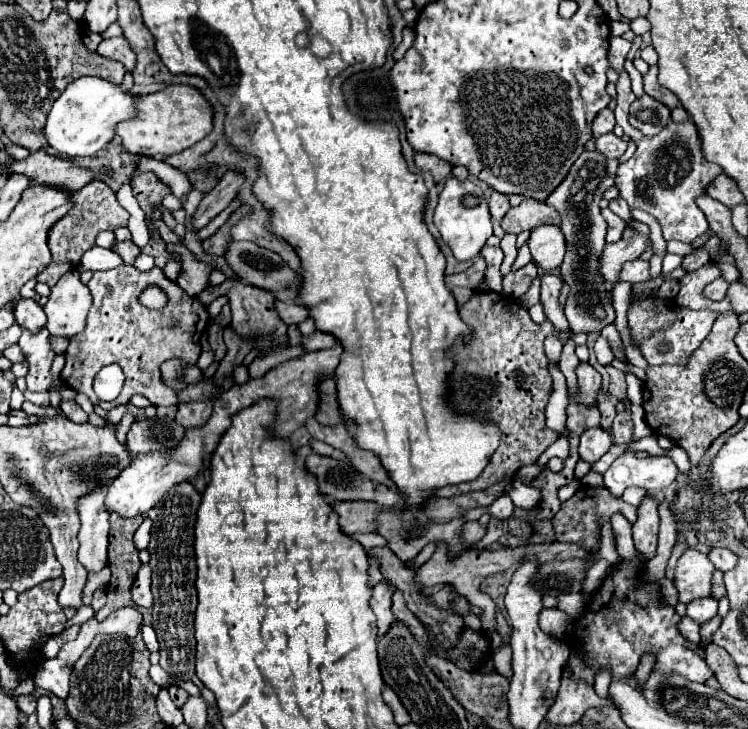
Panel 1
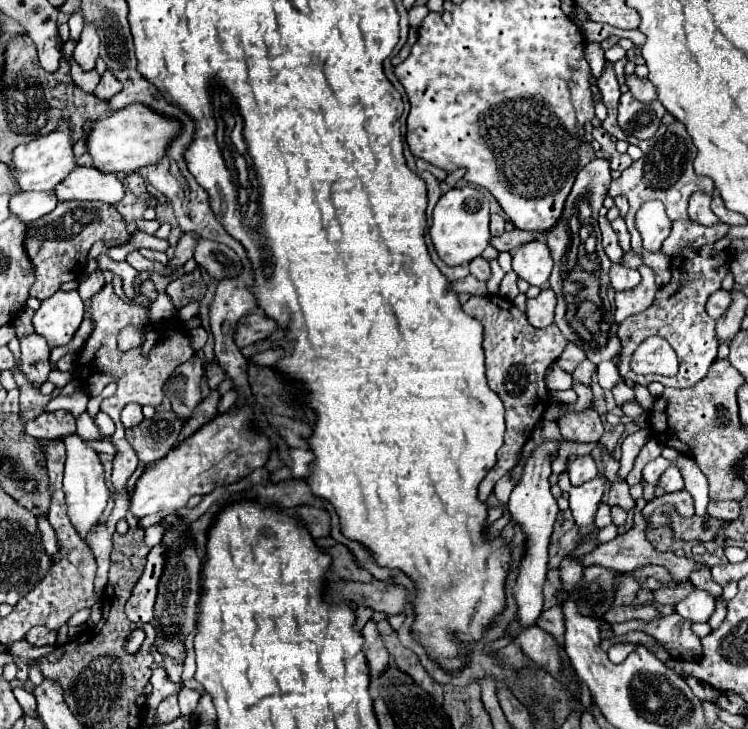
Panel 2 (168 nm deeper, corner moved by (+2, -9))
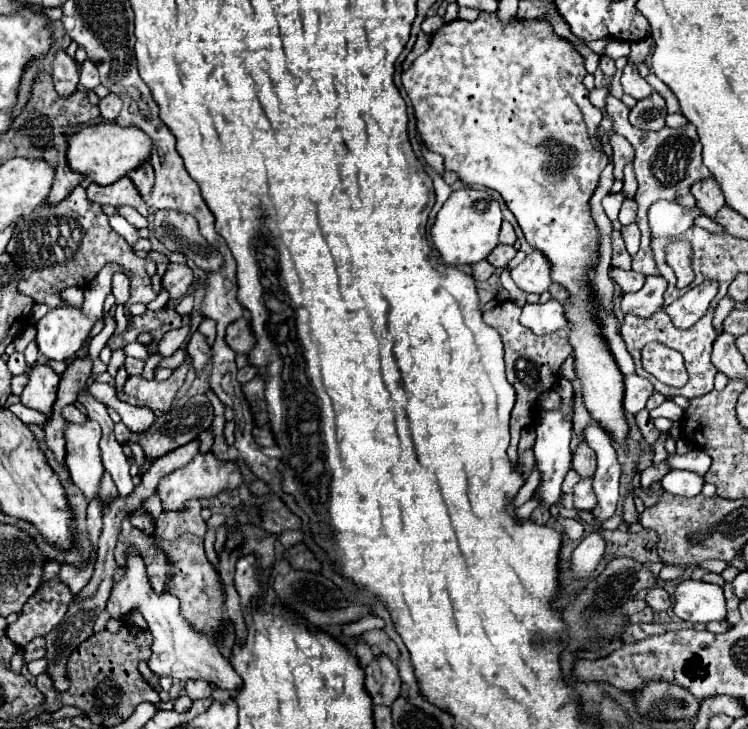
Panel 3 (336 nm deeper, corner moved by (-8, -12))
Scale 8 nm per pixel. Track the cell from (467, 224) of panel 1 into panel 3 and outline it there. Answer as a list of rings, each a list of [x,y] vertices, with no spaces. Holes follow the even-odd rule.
[[[460,188],[440,208],[432,226],[432,242],[446,264],[476,264],[484,260],[498,244],[500,234],[500,204],[486,190]]]

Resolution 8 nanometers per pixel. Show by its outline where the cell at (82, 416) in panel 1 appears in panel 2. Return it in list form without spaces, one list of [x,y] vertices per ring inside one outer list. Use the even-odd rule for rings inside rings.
[[[70,411],[42,413],[26,423],[26,433],[36,439],[56,439],[76,433],[76,419]]]

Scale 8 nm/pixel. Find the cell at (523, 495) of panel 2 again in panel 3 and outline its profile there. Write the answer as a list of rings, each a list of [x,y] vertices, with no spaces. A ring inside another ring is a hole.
[[[564,378],[558,380],[556,392],[562,396],[562,408],[552,410],[552,412],[542,412],[540,418],[536,420],[536,444],[534,444],[534,456],[536,456],[536,468],[540,470],[540,484],[534,490],[532,500],[536,500],[540,506],[552,506],[560,500],[562,496],[562,480],[566,472],[572,468],[572,452],[570,452],[570,442],[572,442],[572,384]]]

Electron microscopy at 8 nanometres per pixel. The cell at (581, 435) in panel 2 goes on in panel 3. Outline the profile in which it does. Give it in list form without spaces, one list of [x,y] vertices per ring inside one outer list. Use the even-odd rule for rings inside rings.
[[[580,442],[576,452],[574,452],[574,458],[572,458],[572,468],[582,476],[592,476],[594,470],[596,470],[596,454],[592,452],[592,448],[586,444],[586,442]]]

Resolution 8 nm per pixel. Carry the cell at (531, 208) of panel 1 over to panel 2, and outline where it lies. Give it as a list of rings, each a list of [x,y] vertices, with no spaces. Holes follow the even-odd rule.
[[[514,229],[514,231],[506,231],[506,233],[498,235],[498,237],[492,237],[492,239],[490,239],[490,245],[492,245],[498,253],[502,253],[502,251],[512,251],[512,249],[520,247],[522,243],[532,241],[532,239],[540,239],[540,233],[528,233],[528,231],[518,231],[518,229]]]

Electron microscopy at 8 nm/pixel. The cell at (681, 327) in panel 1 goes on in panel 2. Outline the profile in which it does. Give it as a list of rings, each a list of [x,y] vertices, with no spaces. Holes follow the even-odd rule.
[[[686,245],[684,249],[678,251],[678,255],[672,257],[670,283],[658,289],[654,303],[646,311],[642,311],[638,315],[630,315],[618,325],[618,337],[622,341],[622,359],[618,363],[618,371],[624,379],[630,379],[644,387],[658,381],[664,387],[686,389],[686,387],[696,385],[702,377],[706,377],[712,361],[716,359],[716,351],[718,351],[714,319],[710,319],[706,313],[706,301],[708,301],[710,293],[720,289],[722,279],[726,277],[728,269],[730,269],[730,261],[732,261],[732,251],[730,249],[718,251],[718,249],[714,249],[714,245],[706,245],[706,247]],[[650,335],[664,337],[676,351],[678,363],[680,363],[680,371],[676,377],[636,375],[630,371],[630,357],[632,357],[634,349]]]

